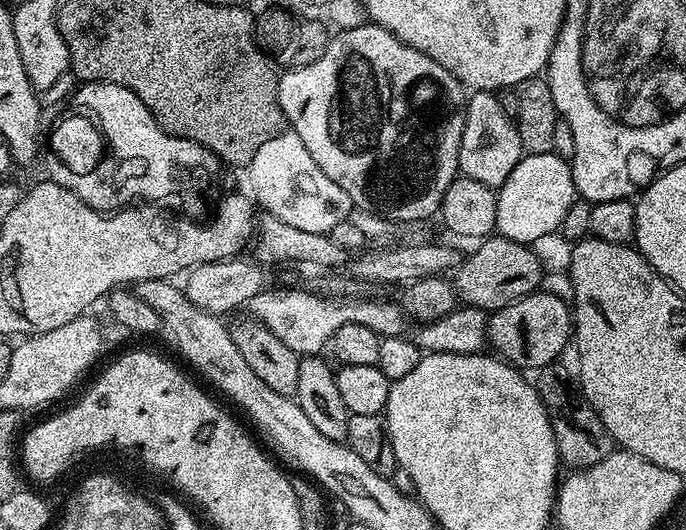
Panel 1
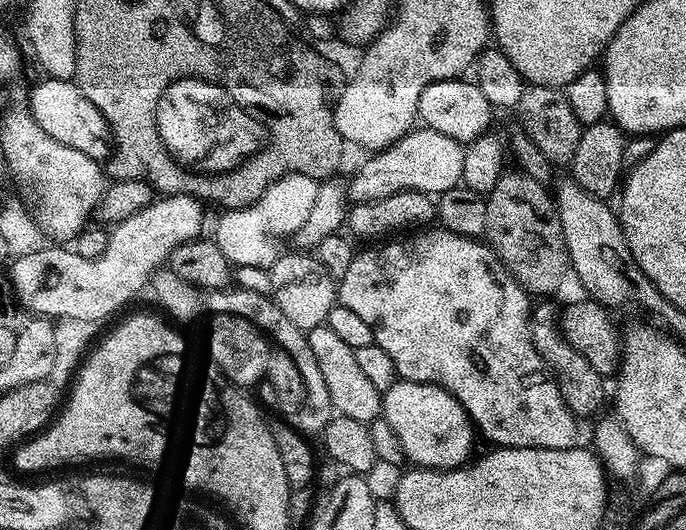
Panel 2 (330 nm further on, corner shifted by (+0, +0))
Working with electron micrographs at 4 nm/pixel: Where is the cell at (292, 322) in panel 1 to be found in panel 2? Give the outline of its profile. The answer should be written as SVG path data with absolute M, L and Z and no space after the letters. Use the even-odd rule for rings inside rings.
M443 226L433 227L431 230L420 230L415 234L405 235L403 238L393 239L391 242L381 243L379 246L381 248L372 248L376 246L368 246L368 248L363 252L363 250L357 251L356 259L350 262L349 268L346 270L346 274L339 277L338 280L338 304L342 307L346 307L347 310L352 310L358 314L359 318L362 318L370 330L373 331L373 338L375 344L382 346L382 350L386 350L386 354L390 354L390 358L394 358L394 366L396 367L397 377L401 380L413 380L419 384L437 384L440 388L445 388L447 392L456 401L461 404L464 409L468 412L468 416L471 417L473 425L478 429L479 435L484 436L488 440L493 440L493 445L502 448L545 448L546 450L566 450L567 448L577 447L578 440L576 440L576 424L578 424L577 417L573 416L572 411L566 406L566 402L562 402L562 394L558 390L556 385L556 379L552 377L552 373L548 371L547 366L542 362L542 358L538 354L538 350L534 346L532 341L532 325L530 323L530 304L528 308L528 300L530 301L529 293L524 291L524 287L514 279L514 277L508 273L508 267L501 262L501 260L496 257L496 252L487 243L481 242L479 239L471 238L469 236L459 236L456 232L449 232L447 228Z

